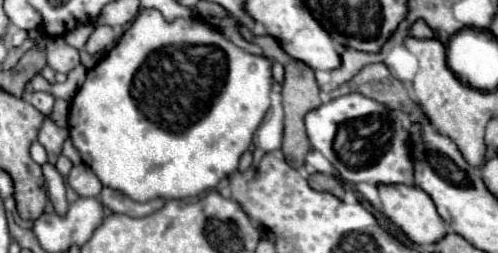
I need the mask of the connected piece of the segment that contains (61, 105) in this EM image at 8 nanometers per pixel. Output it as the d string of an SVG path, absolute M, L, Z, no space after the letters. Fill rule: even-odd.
M56 98L52 114L50 114L50 120L56 122L58 126L68 126L68 108L70 108L70 104L66 100Z

